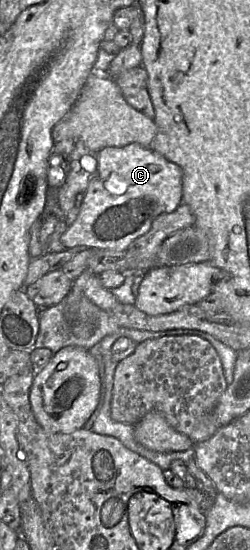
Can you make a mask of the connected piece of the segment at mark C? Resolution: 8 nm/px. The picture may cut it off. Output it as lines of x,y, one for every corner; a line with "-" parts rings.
139,143
105,147
97,152
97,170
89,181
79,214
62,235
61,243
66,249
86,247
126,251
135,239
150,229
156,217
174,211
182,203
182,195
182,169
153,148

